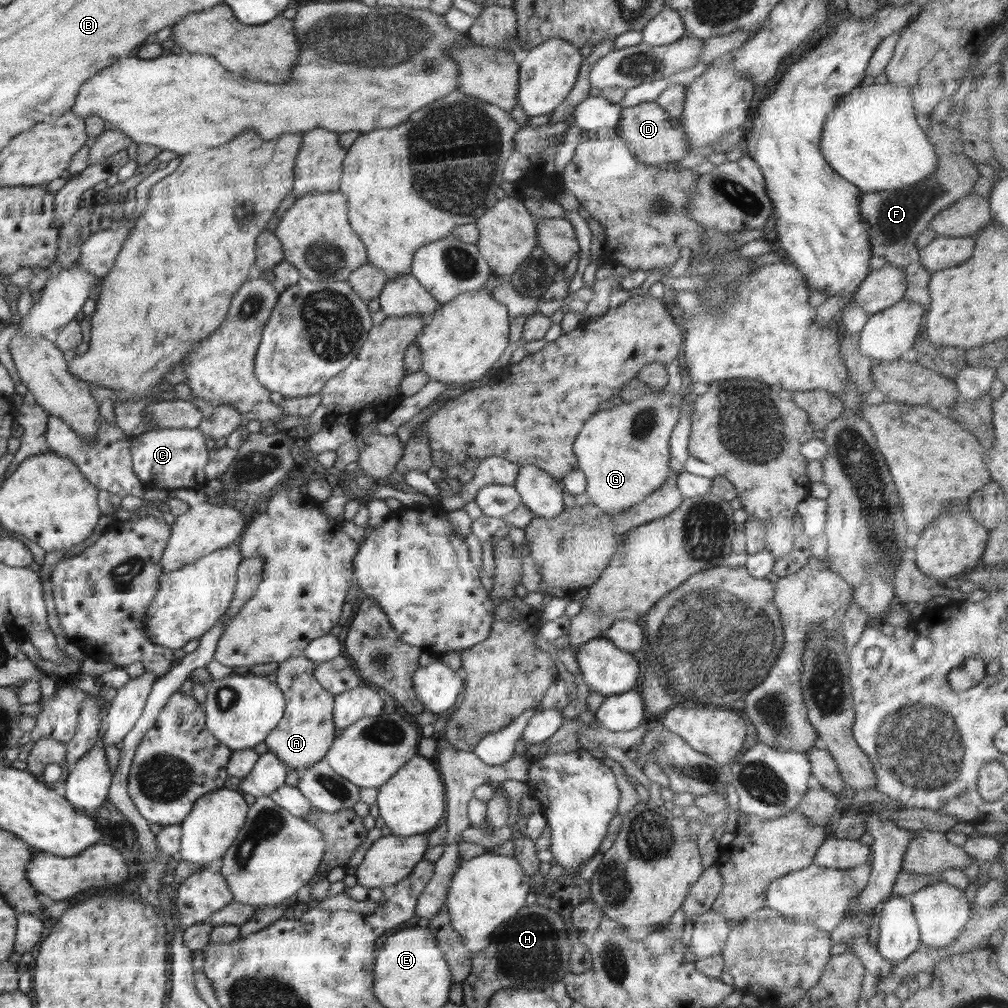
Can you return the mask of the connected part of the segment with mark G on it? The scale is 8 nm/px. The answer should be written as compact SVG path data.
M665 388L654 389L654 392L634 400L634 402L618 404L610 410L596 411L581 428L573 444L578 469L586 476L587 487L585 494L596 506L607 513L620 513L630 506L640 502L653 490L668 480L672 474L670 469L669 438L679 422L680 394Z

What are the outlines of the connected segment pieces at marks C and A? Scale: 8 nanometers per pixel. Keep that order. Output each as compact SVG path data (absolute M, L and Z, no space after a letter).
M199 428L147 430L130 443L134 475L146 489L163 488L171 494L181 489L201 488L208 480L205 467L209 462L209 450L206 449L205 438Z
M303 654L279 663L276 684L286 699L283 717L263 740L267 750L281 758L288 771L307 769L324 758L334 736L333 704L335 695L327 691L313 675L317 663Z

